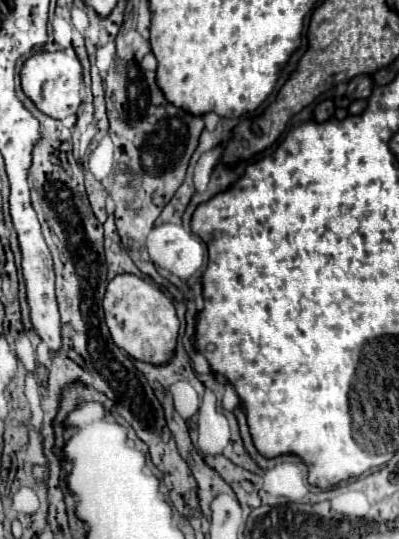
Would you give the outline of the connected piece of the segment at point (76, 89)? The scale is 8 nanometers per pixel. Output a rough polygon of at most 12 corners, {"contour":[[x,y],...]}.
{"contour":[[74,49],[34,53],[24,93],[52,119],[78,113],[82,65]]}

